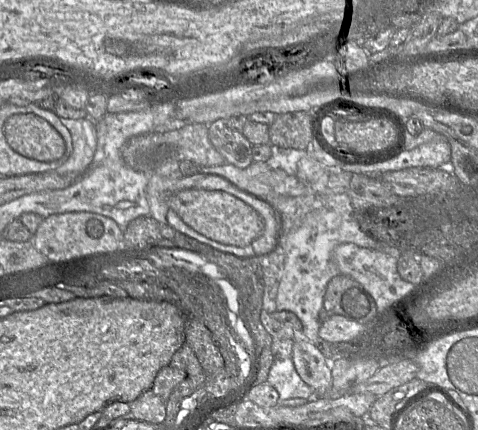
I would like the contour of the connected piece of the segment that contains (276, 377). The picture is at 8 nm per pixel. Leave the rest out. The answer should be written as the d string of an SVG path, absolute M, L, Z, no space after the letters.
M291 358L275 359L266 382L277 390L280 400L314 398L314 390L300 378Z

